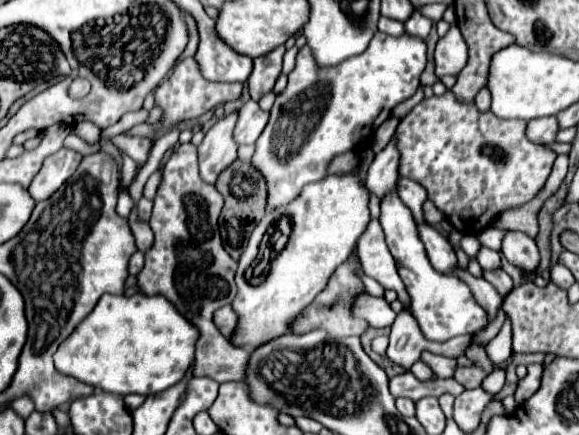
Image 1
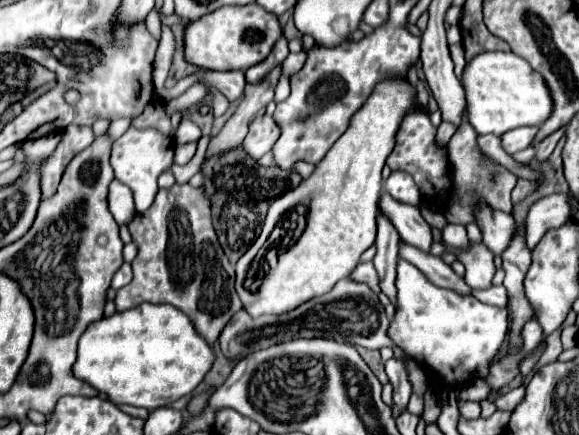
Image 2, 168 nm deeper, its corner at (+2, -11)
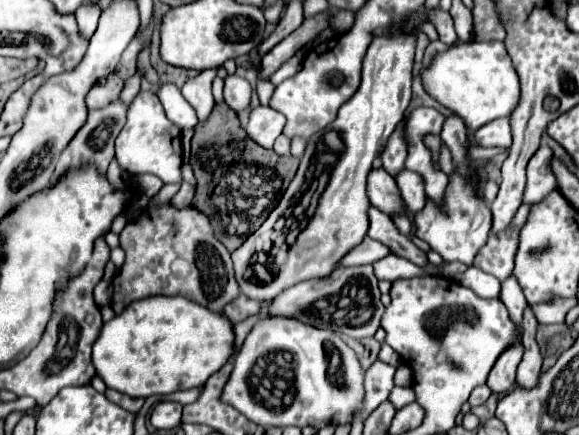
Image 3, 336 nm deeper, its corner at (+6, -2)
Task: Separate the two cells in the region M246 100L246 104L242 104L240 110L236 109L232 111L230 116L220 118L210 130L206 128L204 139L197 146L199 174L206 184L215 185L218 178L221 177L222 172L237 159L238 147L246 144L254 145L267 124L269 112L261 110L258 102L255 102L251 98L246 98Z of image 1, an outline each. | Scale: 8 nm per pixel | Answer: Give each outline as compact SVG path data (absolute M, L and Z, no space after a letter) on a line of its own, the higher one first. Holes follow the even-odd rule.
M251 98L246 100L246 104L242 104L240 110L235 110L237 122L233 130L233 139L238 147L246 144L254 145L269 119L269 112L261 110L258 102Z
M237 113L220 118L210 130L206 128L204 139L197 146L200 178L206 184L215 185L222 172L237 159L238 146L233 139Z

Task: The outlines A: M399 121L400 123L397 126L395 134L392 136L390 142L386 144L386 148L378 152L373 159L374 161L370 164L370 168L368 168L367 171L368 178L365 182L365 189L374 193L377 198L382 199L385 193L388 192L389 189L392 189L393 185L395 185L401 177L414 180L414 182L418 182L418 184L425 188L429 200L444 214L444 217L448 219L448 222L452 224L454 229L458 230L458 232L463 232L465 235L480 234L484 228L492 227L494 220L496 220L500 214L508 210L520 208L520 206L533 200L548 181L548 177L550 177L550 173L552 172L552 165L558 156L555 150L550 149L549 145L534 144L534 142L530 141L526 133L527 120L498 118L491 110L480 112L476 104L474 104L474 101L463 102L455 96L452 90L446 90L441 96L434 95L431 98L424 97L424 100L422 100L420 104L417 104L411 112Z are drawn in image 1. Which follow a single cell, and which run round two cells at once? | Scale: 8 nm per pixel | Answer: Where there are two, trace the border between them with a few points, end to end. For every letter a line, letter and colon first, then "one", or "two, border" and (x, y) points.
A: two, border (395, 132), (396, 147), (399, 154), (397, 172), (400, 177)

